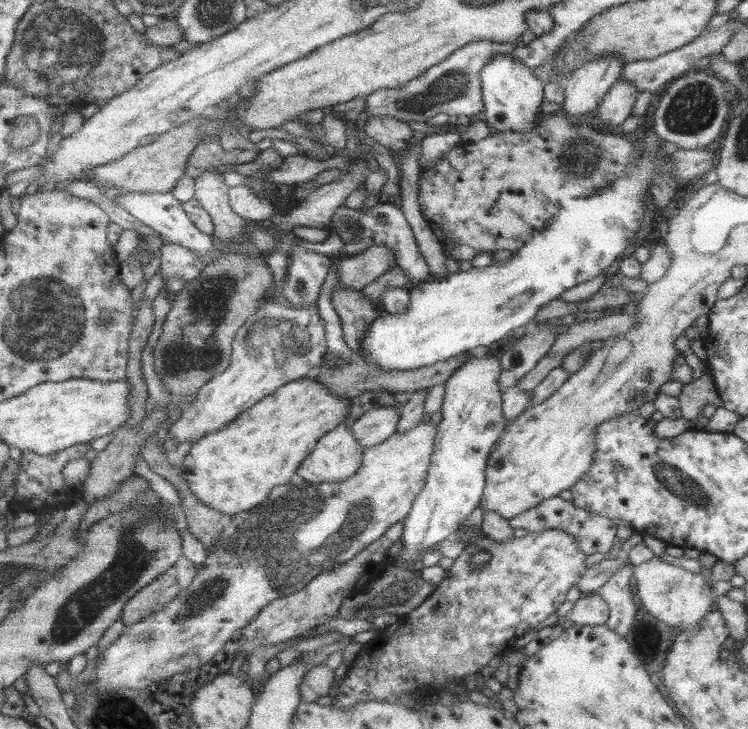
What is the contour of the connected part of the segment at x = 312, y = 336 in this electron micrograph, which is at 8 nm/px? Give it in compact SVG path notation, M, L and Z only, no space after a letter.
M272 300L265 301L260 312L246 322L236 337L230 369L203 386L192 403L180 406L181 417L171 430L177 444L194 444L208 434L226 429L283 386L312 376L322 368L328 353L328 332L318 309L318 305L288 308Z

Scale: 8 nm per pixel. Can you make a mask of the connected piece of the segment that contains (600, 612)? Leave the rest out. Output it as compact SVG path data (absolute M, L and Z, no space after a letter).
M597 594L579 598L567 613L567 618L580 626L605 625L608 617L608 605Z

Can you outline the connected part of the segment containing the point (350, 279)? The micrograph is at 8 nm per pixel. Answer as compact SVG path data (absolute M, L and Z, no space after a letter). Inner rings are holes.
M371 246L362 254L335 259L339 284L346 289L363 291L397 264L397 252L389 246Z

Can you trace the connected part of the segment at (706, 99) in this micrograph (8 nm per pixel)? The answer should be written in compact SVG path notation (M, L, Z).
M695 69L667 84L666 92L658 98L653 110L653 131L661 140L667 140L680 149L708 147L720 136L732 106L726 99L724 82L708 70Z

